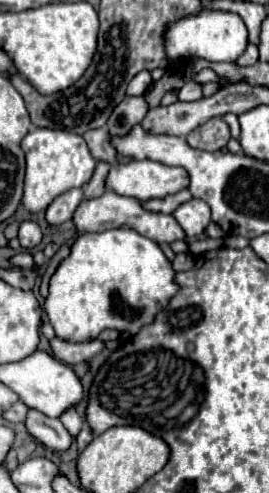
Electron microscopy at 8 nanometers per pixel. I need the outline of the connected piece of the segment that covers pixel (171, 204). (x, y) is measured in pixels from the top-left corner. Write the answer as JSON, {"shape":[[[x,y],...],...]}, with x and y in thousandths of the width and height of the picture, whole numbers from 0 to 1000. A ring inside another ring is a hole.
{"shape":[[[680,383],[680,387],[651,391],[651,396],[621,396],[613,404],[561,404],[561,408],[546,408],[546,412],[532,412],[532,420],[554,424],[554,428],[643,432],[673,412],[688,412],[688,408],[703,408],[703,404],[710,404],[703,383]]]}

